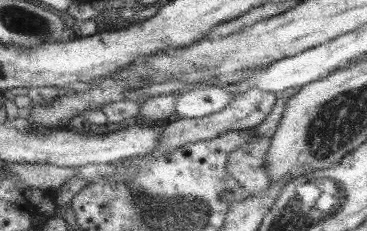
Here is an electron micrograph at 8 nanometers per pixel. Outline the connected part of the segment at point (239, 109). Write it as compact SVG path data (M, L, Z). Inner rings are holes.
M249 88L247 92L241 92L239 96L233 96L231 102L223 110L219 110L219 112L209 114L205 117L170 119L169 124L163 126L161 130L157 147L147 156L157 158L157 156L161 156L165 152L172 152L173 149L179 148L183 144L193 144L201 140L213 139L229 131L241 131L243 129L254 128L265 120L269 111L271 111L271 107L273 107L275 97L277 95L273 92L263 92L263 90L257 90L257 88Z

